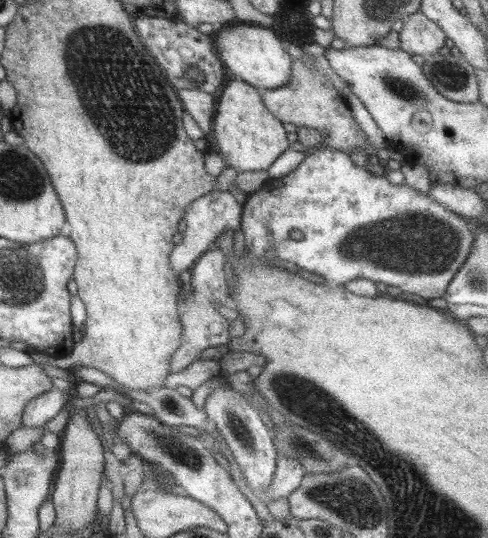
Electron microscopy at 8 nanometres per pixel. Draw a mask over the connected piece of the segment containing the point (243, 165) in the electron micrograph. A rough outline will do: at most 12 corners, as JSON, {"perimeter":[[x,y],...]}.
{"perimeter":[[223,88],[213,134],[227,167],[267,171],[288,132],[261,91]]}

